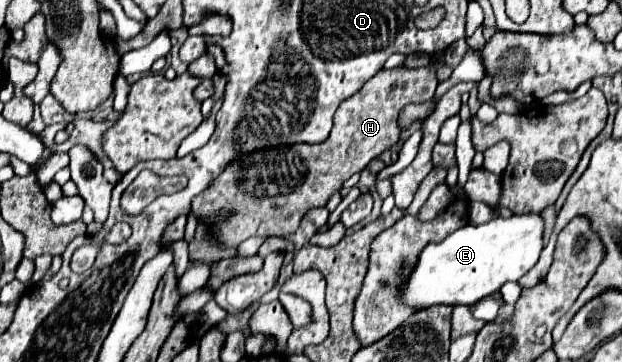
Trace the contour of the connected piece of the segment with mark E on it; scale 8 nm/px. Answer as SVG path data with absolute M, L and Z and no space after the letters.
M512 214L510 218L496 216L484 224L468 224L456 232L452 232L440 244L428 244L420 254L420 260L408 280L408 284L400 292L400 300L404 304L412 304L416 308L428 308L434 304L474 304L484 296L490 296L502 288L506 282L520 280L536 262L544 248L544 220L542 214Z

